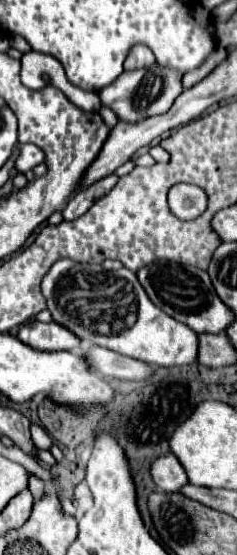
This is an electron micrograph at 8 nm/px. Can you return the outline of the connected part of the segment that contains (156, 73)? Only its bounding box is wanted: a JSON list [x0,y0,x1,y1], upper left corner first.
[101,63,183,121]

